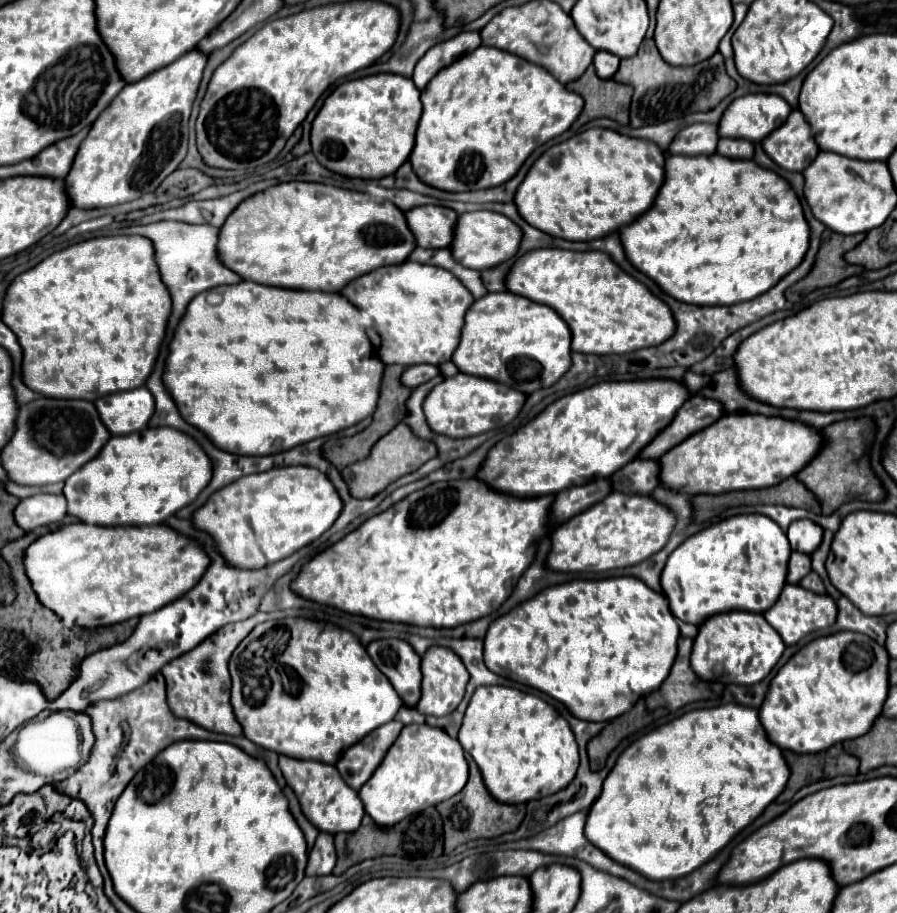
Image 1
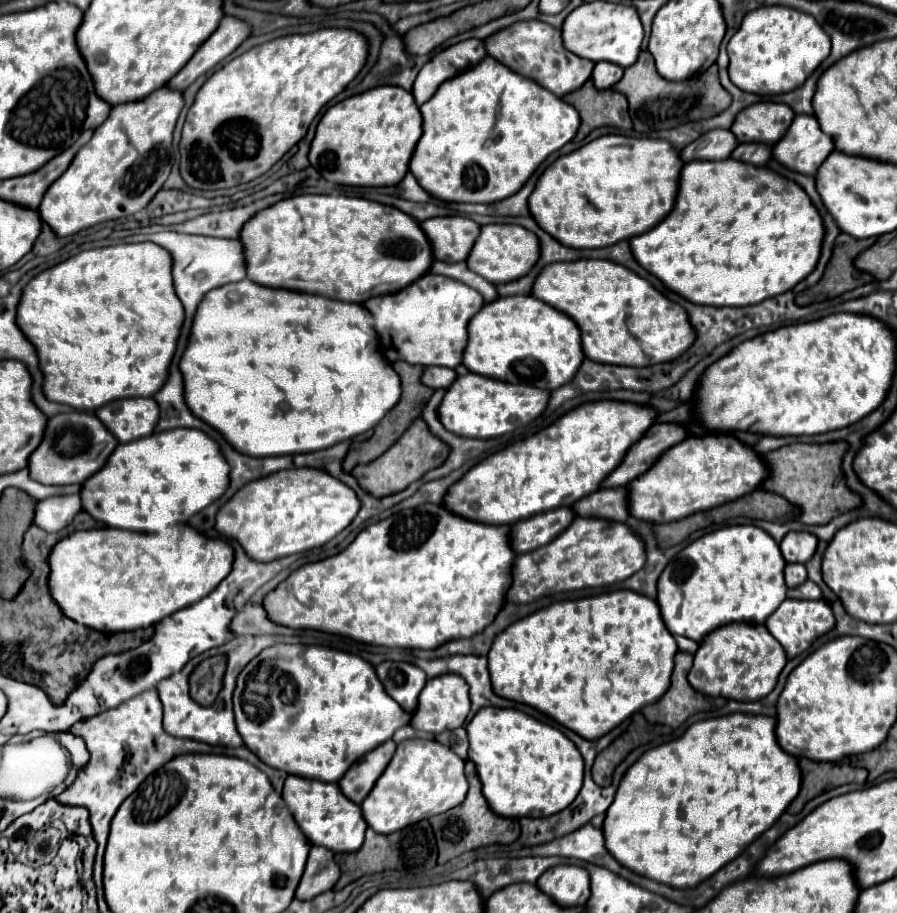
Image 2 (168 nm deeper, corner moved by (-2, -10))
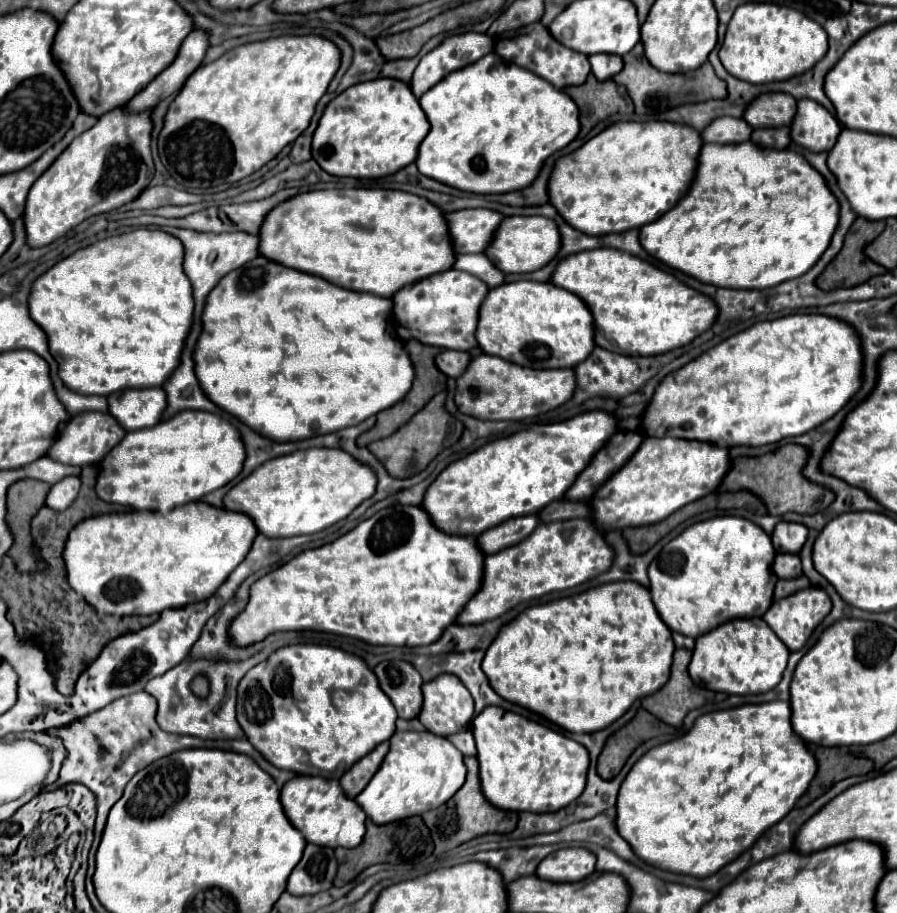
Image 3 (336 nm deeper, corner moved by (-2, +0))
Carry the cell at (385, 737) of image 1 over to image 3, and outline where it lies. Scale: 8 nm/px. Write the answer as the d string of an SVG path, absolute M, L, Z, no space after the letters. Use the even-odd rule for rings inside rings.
M381 742L377 748L373 748L367 756L363 756L359 762L355 762L343 776L341 776L341 788L347 792L347 796L355 798L375 776L379 770L385 754L389 752L389 742Z

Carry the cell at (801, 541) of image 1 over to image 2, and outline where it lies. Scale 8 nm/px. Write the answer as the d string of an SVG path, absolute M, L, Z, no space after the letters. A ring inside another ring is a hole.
M789 532L781 540L779 548L781 548L781 554L783 554L785 562L805 564L817 548L817 538L809 532Z

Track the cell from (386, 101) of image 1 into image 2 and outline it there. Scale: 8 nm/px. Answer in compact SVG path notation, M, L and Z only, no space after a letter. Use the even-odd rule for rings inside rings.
M377 86L331 106L319 120L309 162L329 182L343 186L395 186L409 170L411 154L421 138L421 112L411 92L399 86Z

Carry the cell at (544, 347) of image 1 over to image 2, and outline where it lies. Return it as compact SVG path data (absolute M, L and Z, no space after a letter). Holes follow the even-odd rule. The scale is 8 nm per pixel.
M501 296L485 304L469 324L469 344L463 354L463 364L467 366L467 370L475 374L491 376L511 384L527 384L527 386L537 386L547 390L557 390L559 386L567 384L575 376L583 360L585 354L581 348L579 326L565 312L533 296Z

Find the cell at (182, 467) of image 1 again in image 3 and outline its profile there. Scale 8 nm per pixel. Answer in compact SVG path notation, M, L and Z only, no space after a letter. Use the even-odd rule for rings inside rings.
M187 410L151 428L127 432L103 458L95 492L111 504L167 512L231 482L241 472L243 460L245 448L241 436L227 420L211 412Z

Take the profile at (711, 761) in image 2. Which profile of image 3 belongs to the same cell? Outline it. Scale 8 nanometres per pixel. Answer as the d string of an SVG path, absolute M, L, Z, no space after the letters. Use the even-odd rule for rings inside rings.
M765 702L765 704L745 704L745 706L737 706L737 708L729 708L729 710L717 710L717 712L709 712L703 714L695 720L693 728L681 736L675 738L671 742L659 744L655 748L651 748L649 752L645 752L629 770L629 774L625 776L621 788L619 788L619 796L617 796L617 832L619 836L623 836L633 852L645 860L651 866L657 866L661 870L671 870L675 874L689 874L689 876L711 876L715 874L719 868L723 868L725 864L729 864L731 860L735 860L741 852L745 852L747 848L753 846L753 842L773 824L777 824L797 802L797 798L807 790L811 778L815 776L817 764L815 758L811 756L811 752L807 750L807 744L793 732L791 728L791 708L789 702Z

